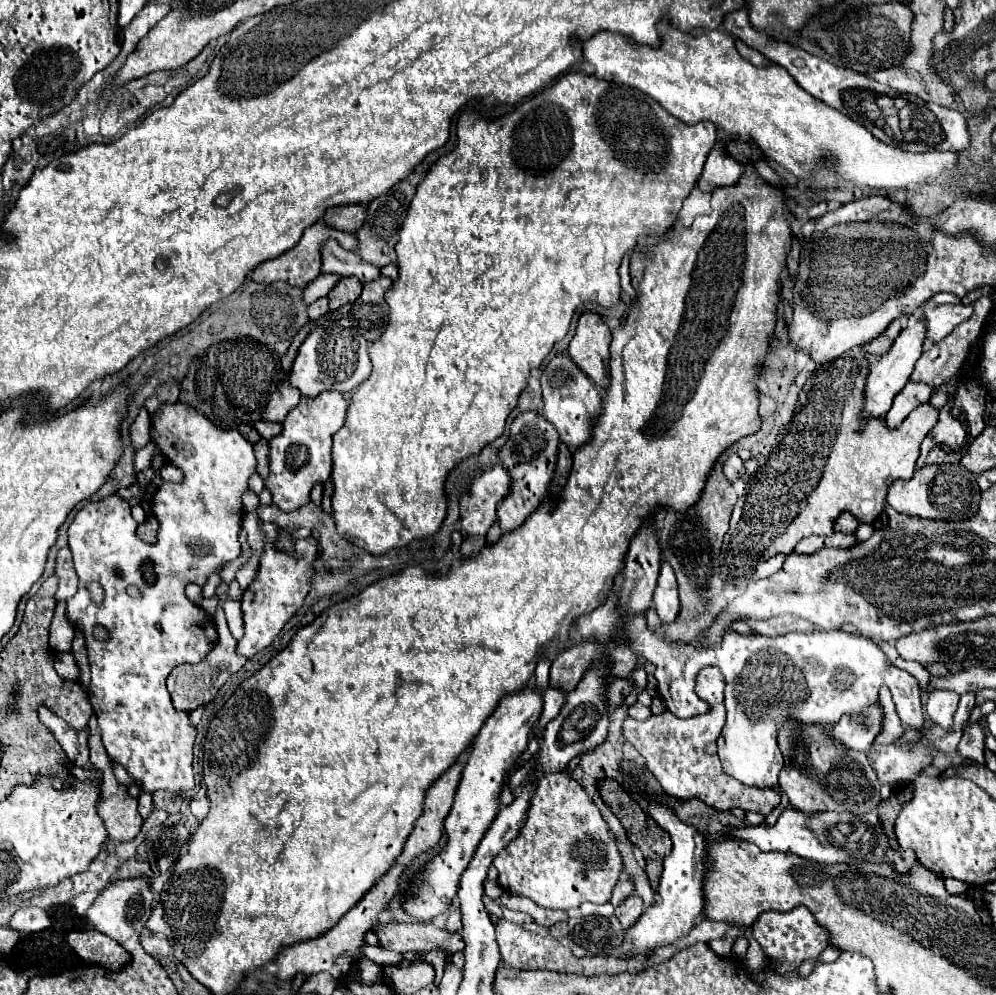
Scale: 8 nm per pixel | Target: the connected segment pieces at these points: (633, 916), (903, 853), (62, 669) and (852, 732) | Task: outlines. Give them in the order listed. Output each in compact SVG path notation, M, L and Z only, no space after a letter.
M630 895L620 907L616 907L616 917L620 919L624 931L628 931L628 927L632 927L642 913L642 899L638 895Z
M888 849L888 855L892 857L892 863L894 863L896 871L900 871L900 873L908 871L916 863L916 855L910 849L896 849L896 851Z
M71 652L57 653L54 658L54 669L60 673L60 677L68 681L78 681L78 665Z
M868 709L864 713L864 719L858 717L842 717L834 729L830 731L830 737L838 743L842 743L848 749L854 751L868 751L874 737L880 733L880 717L882 709Z

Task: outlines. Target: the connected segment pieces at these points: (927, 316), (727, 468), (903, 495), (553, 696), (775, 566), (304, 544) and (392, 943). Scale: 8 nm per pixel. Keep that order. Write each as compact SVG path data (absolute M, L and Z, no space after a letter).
M940 305L934 309L924 309L922 319L926 325L926 339L938 343L942 337L946 337L960 321L968 319L972 315L972 307L966 305Z
M730 455L728 461L724 463L724 473L728 479L742 479L742 475L746 473L744 469L744 461L738 457L738 455Z
M958 463L948 465L932 465L924 467L914 473L908 481L894 481L888 489L886 501L904 515L922 517L922 519L940 519L940 521L966 521L976 515L978 503L980 503L980 487L976 483L976 477L960 469Z
M548 687L544 691L544 709L542 709L542 717L536 723L534 733L542 733L542 729L546 727L546 723L552 721L560 713L564 701L566 701L566 691L564 689L560 689L560 687Z
M780 554L770 558L769 560L762 561L762 563L759 563L756 567L756 571L754 572L752 579L756 581L776 573L782 567L786 557L786 555Z
M314 537L300 539L294 545L294 553L278 551L270 545L264 547L260 555L260 567L256 579L242 595L242 613L244 613L244 637L238 641L236 653L244 659L252 659L258 651L266 649L274 637L280 633L284 623L302 607L314 575L314 561L318 557L318 541Z
M444 913L427 923L390 923L384 927L382 923L376 925L380 945L384 949L392 949L398 953L408 951L444 951L446 955L462 953L466 943L460 933L448 933L444 924L448 914Z

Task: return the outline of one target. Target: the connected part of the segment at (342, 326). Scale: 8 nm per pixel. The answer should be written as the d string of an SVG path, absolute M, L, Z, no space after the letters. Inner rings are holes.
M340 317L340 319L326 321L322 327L314 329L300 345L290 371L290 385L298 389L302 397L314 399L322 391L352 393L364 379L368 379L368 373L370 373L368 341L360 337L360 333L356 333L348 317ZM320 335L322 335L322 363L320 363L320 351L318 351Z

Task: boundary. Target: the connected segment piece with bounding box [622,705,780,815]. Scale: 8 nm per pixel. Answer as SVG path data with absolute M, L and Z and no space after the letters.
M714 705L710 707L708 713L690 719L678 719L668 711L652 715L646 721L636 721L632 717L626 717L626 721L622 723L622 735L638 749L638 753L646 759L648 769L654 773L654 777L672 797L680 799L698 797L706 805L718 811L730 811L734 807L740 807L744 811L756 811L768 815L780 803L780 795L774 789L752 789L740 785L740 781L728 777L722 771L716 753L716 739L722 731L722 725L724 725L724 709L722 705Z

